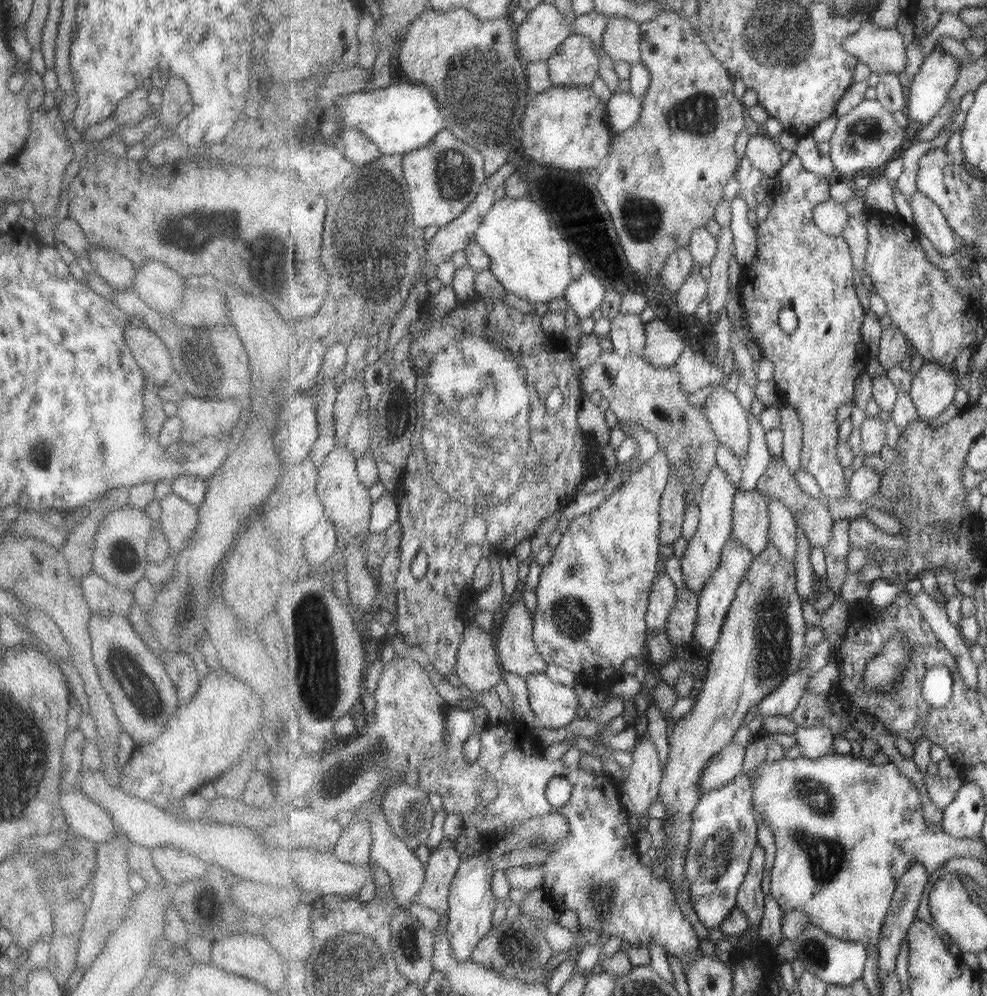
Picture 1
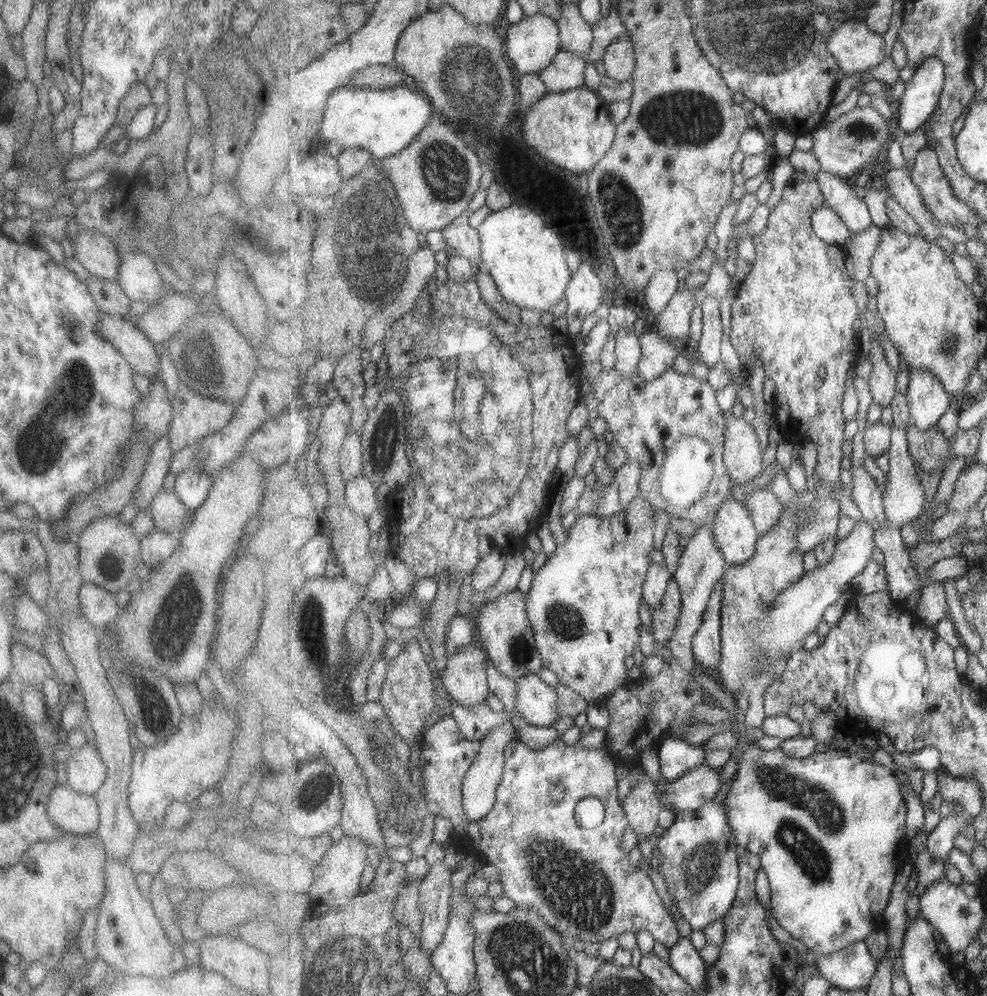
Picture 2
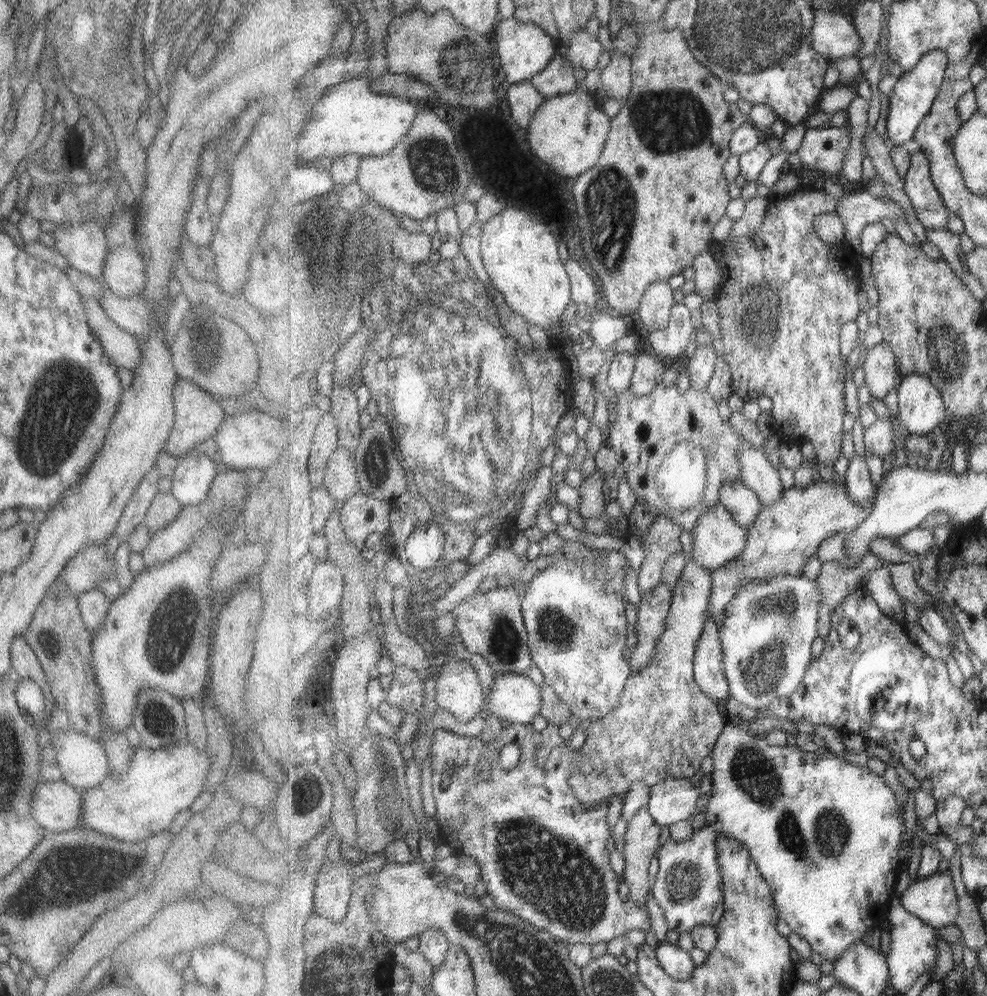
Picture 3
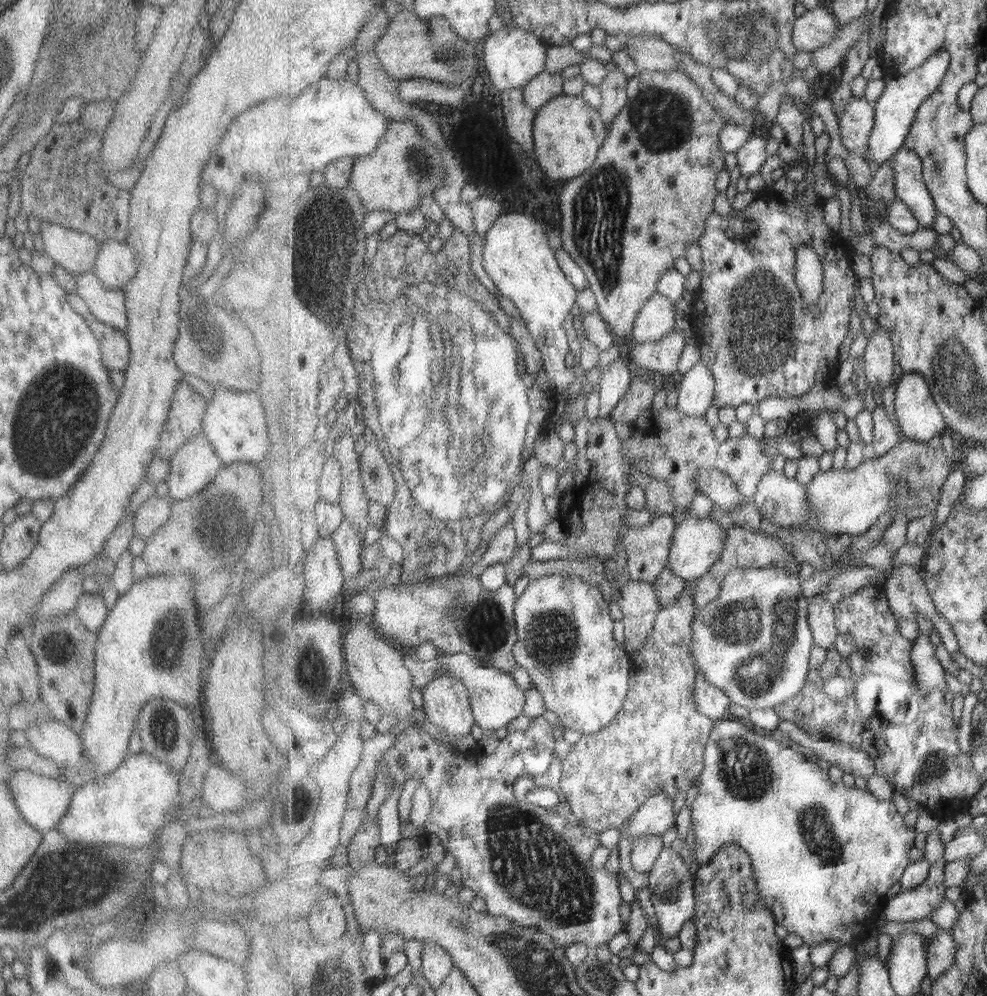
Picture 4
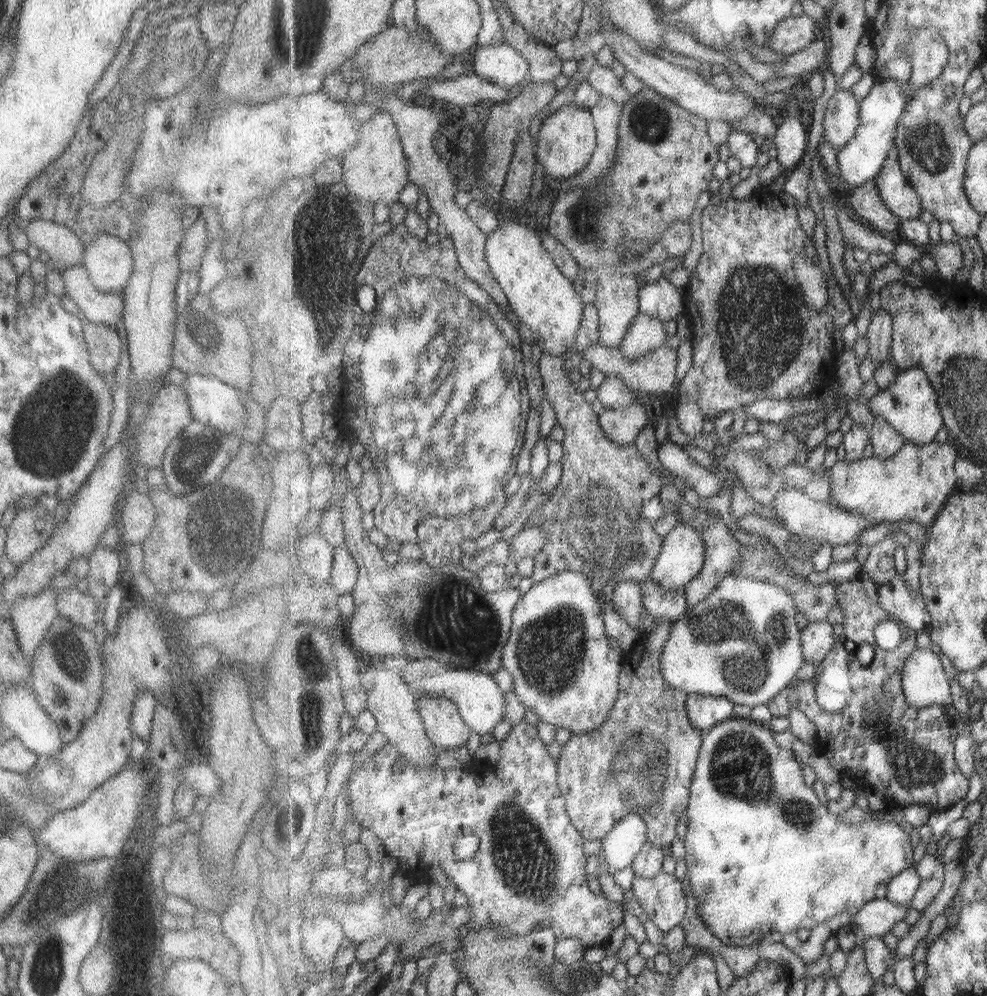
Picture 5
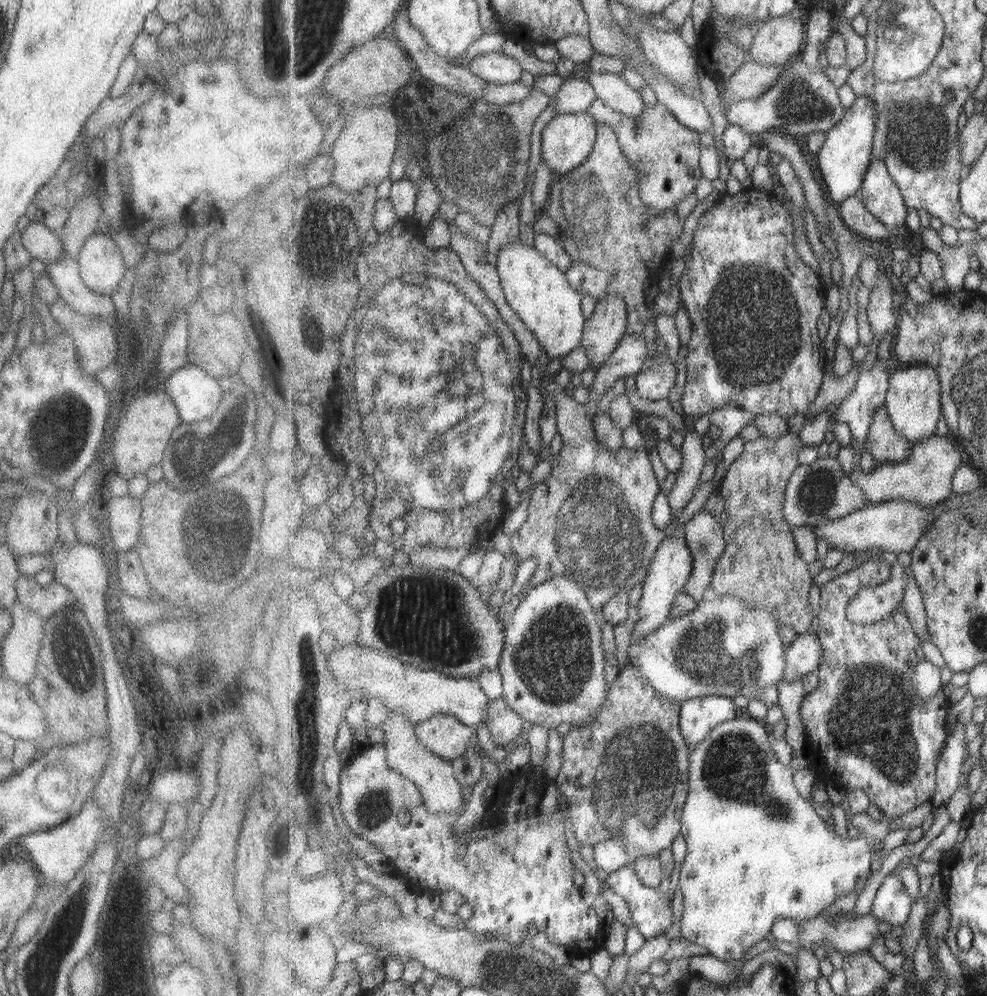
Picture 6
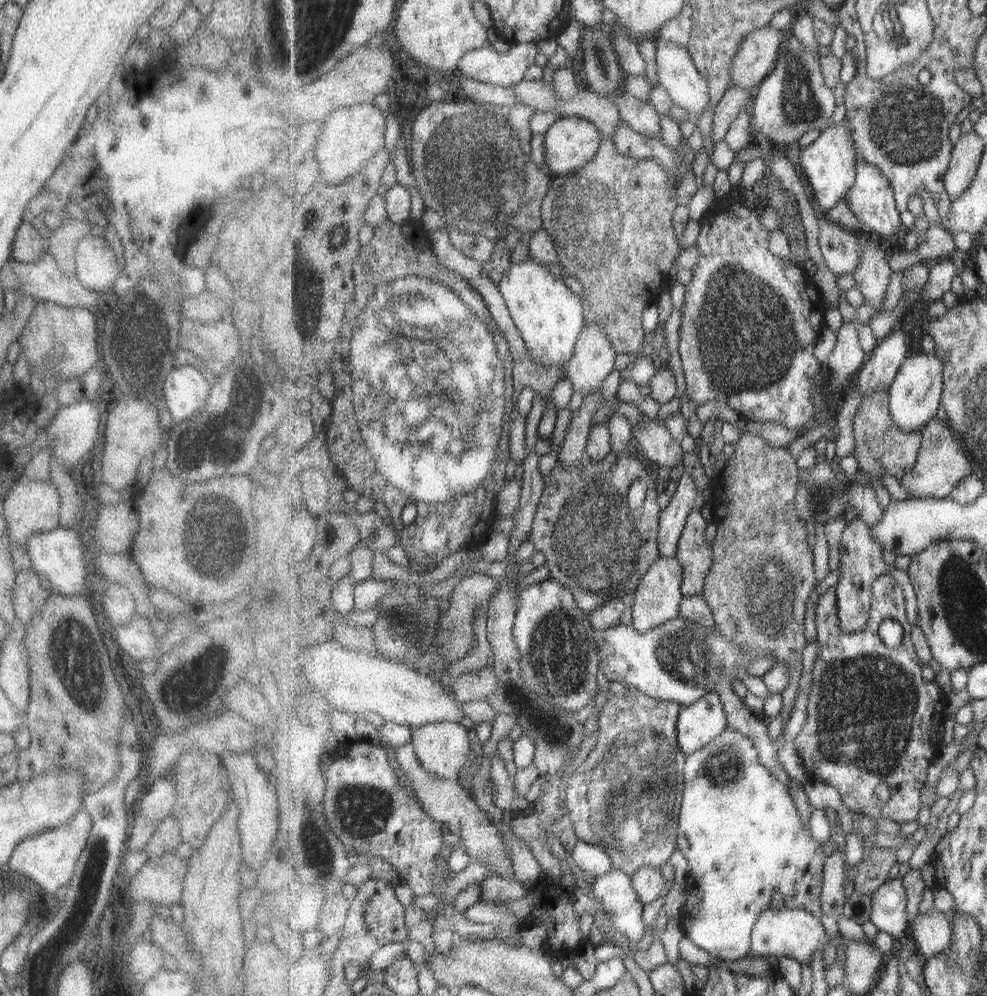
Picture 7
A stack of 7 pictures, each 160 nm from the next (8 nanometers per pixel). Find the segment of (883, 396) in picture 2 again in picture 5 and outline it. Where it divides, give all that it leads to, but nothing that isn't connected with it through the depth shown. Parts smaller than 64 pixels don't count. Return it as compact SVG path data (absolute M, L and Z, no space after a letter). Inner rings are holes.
M879 308L872 316L866 338L870 342L871 357L878 366L885 360L891 358L892 336L894 333L894 322L892 314Z

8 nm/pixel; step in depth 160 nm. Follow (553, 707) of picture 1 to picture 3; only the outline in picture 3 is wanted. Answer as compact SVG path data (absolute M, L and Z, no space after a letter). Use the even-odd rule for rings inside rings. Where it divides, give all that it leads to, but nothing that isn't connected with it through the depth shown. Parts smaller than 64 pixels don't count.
M498 672L495 676L495 686L487 691L488 703L485 705L485 711L500 721L505 720L510 724L529 725L535 716L541 715L542 689L529 675Z

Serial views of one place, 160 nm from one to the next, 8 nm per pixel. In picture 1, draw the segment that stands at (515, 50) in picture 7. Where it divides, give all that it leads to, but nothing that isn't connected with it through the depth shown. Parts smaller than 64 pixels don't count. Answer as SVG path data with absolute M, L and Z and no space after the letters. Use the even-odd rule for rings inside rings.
M543 2L535 10L530 11L527 20L516 30L516 45L527 63L549 60L558 53L563 41L574 34L573 25L554 4Z

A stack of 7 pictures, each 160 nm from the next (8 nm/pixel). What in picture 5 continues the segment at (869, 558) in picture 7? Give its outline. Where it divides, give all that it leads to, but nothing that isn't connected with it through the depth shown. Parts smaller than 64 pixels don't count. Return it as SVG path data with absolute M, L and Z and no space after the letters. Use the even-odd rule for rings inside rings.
M897 574L893 582L880 585L878 601L881 606L897 621L905 622L917 633L931 633L932 616L928 610L924 596L918 590L910 590L904 574Z

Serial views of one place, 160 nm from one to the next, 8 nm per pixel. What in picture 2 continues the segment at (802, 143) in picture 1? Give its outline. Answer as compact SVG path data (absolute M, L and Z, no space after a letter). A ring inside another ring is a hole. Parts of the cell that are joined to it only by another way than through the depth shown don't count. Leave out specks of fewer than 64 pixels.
M825 172L817 174L816 178L822 186L823 195L826 196L826 204L835 210L851 233L868 230L871 226L870 209L863 198L855 196L853 188L846 180L836 174Z

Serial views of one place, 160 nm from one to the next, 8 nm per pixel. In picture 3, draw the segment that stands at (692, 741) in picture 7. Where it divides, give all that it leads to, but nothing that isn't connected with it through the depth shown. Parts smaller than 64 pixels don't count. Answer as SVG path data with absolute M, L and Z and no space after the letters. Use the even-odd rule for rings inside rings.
M709 614L705 631L697 643L694 676L699 687L715 703L730 697L730 685L725 675L723 643L719 639L719 623Z

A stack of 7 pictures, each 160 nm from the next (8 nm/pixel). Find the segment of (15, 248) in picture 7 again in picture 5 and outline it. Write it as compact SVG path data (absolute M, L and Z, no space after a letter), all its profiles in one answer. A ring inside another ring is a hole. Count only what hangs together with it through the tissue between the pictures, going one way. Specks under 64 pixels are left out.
M33 219L21 226L29 245L37 248L37 251L45 252L54 269L61 270L80 265L83 243L70 229L47 219Z

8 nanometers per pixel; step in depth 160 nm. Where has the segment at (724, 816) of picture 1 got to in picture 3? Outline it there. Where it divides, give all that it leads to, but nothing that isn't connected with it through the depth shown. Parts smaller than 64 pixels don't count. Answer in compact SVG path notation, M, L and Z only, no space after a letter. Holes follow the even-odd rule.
M704 825L693 831L687 841L668 840L658 850L659 867L652 895L663 910L671 931L689 932L703 925L716 928L723 920L725 905L716 846L718 834L712 826Z

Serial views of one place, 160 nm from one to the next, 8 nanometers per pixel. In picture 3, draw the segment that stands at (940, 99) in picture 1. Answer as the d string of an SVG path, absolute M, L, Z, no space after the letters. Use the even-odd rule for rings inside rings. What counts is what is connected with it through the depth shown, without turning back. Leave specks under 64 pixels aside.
M934 50L926 54L919 64L910 71L902 72L893 87L889 98L886 130L890 146L893 148L905 144L914 138L915 131L930 113L935 99L938 97L942 84L945 82L946 72L950 65L950 58L942 50Z

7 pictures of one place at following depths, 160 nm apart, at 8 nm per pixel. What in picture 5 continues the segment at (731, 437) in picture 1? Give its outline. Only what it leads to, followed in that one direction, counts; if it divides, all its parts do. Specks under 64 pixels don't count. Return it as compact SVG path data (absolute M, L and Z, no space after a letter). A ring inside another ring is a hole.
M781 488L772 504L776 516L782 519L783 526L791 534L807 536L815 542L828 543L833 548L844 545L852 549L856 545L857 536L874 526L865 515L853 514L831 502L817 502L814 497L797 488Z

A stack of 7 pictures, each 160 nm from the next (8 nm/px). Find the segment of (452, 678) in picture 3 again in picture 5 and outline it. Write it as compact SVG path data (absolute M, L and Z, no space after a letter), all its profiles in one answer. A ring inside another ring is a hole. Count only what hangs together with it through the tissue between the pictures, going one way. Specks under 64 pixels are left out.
M423 695L423 697L418 698L418 701L419 713L423 718L425 730L429 732L429 738L438 748L461 748L469 742L474 730L463 721L459 707L453 701L447 697L437 697L437 695Z

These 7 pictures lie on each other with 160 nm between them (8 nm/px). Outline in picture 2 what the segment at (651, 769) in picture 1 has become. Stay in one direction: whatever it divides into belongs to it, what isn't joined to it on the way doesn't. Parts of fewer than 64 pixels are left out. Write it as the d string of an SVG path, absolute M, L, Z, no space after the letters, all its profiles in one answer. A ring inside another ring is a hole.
M637 769L634 774L637 776L637 784L626 796L623 802L627 818L630 819L630 826L636 834L636 844L651 838L655 828L659 826L659 812L663 810L660 796L657 792L657 785L651 781L644 771Z

